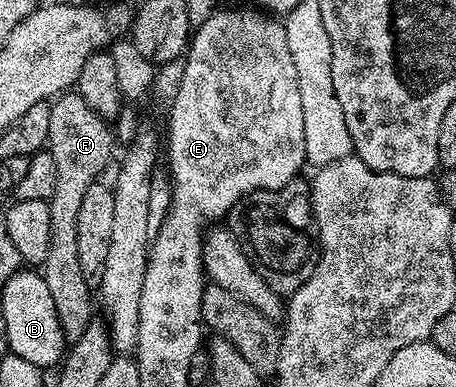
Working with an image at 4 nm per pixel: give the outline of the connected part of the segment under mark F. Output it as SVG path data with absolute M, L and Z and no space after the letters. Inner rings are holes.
M61 93L51 100L51 104L46 149L54 157L54 165L58 165L58 182L54 184L54 197L48 200L52 241L42 265L42 274L50 289L50 297L54 297L54 309L58 309L58 321L64 330L64 338L75 341L93 322L92 299L94 303L93 292L86 285L86 277L82 277L82 265L76 252L79 213L86 193L97 186L96 178L107 169L112 150L118 143L113 128L108 128L109 120L92 109L79 93Z

